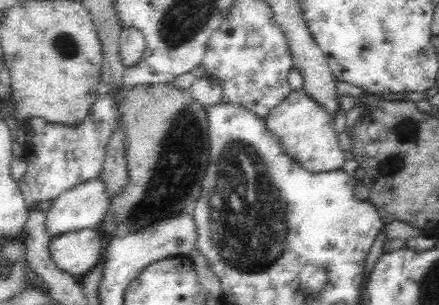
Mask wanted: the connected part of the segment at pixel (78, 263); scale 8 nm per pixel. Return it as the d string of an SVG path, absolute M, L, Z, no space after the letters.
M82 229L51 238L49 255L61 270L79 278L97 264L103 248L97 230Z

